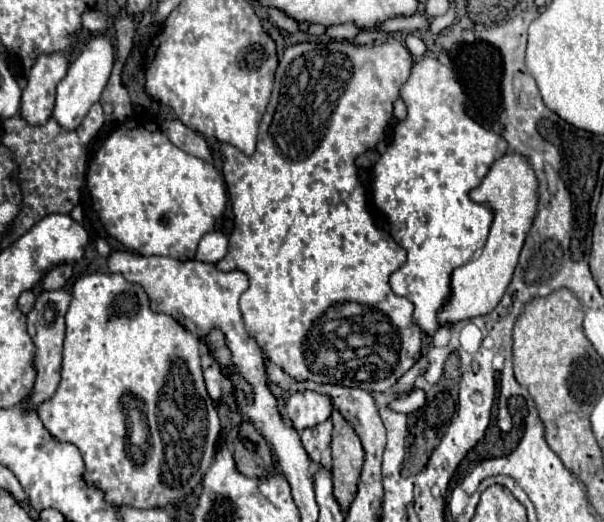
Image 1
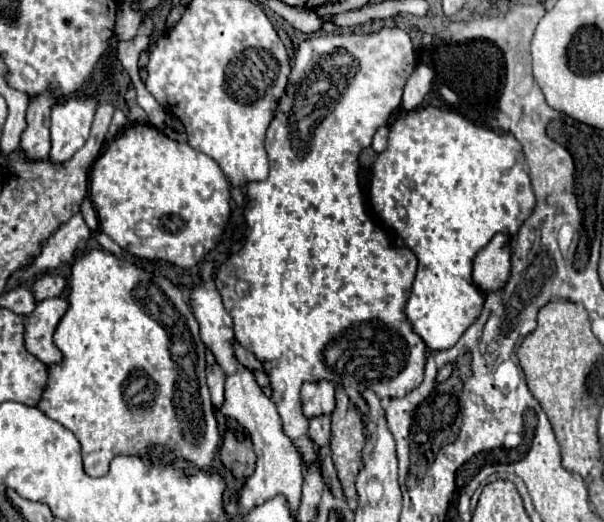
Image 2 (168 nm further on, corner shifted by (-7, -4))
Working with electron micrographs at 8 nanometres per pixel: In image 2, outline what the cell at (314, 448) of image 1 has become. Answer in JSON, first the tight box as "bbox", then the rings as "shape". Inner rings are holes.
{"bbox":[310,415,330,447],"shape":[[[320,415],[320,417],[310,419],[310,439],[318,447],[330,443],[330,417],[328,415]]]}

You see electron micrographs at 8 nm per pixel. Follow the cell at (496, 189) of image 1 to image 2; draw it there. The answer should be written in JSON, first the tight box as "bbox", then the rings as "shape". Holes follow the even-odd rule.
{"bbox":[474,233,512,293],"shape":[[[498,233],[480,253],[474,257],[474,283],[486,293],[500,289],[508,281],[512,247],[508,237]]]}

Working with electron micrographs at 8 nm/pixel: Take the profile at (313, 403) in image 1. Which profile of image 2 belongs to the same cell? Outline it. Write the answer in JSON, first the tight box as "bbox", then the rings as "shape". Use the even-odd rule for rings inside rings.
{"bbox":[302,381,334,417],"shape":[[[316,381],[302,385],[302,409],[306,417],[330,415],[334,411],[334,385],[330,381]]]}

